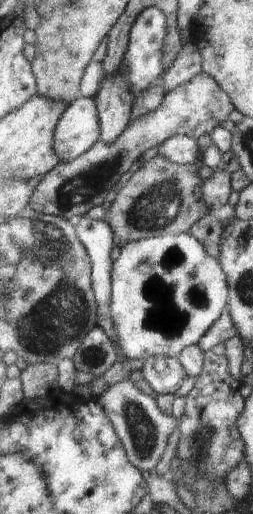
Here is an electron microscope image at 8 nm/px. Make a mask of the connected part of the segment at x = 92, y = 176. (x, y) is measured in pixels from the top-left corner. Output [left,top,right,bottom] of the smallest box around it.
[31,71,237,217]

